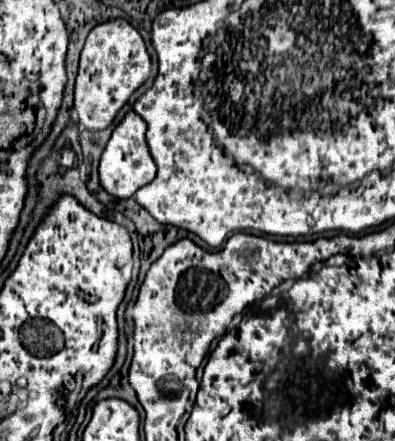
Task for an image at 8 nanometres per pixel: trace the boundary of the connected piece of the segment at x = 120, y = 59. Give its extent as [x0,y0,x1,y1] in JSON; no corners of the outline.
[74,18,152,130]

